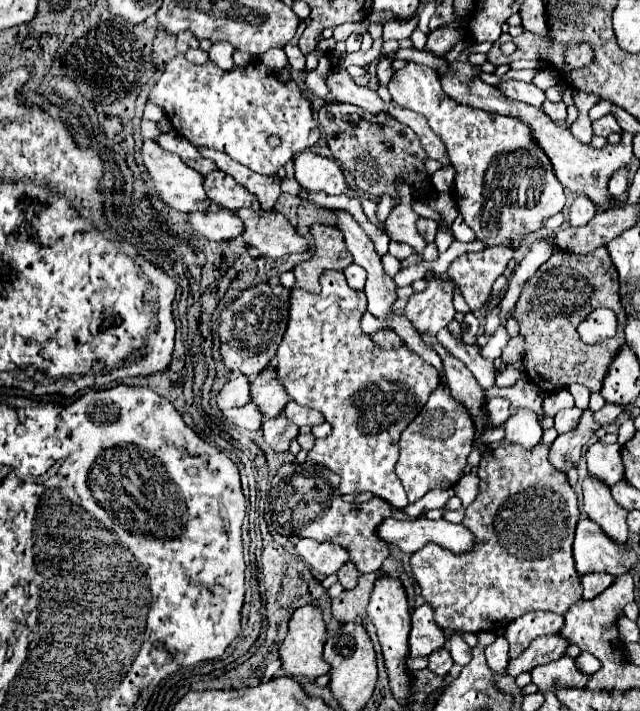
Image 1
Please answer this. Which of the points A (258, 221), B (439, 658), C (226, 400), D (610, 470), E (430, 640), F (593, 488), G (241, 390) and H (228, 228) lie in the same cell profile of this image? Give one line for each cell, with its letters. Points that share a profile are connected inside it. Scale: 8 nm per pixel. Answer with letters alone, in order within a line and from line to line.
A
B
C G
D
E
F
H

